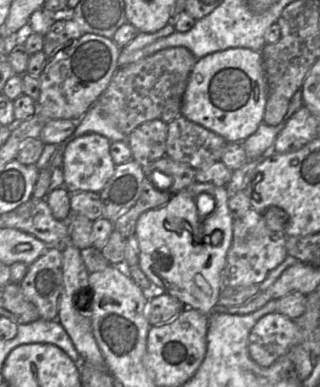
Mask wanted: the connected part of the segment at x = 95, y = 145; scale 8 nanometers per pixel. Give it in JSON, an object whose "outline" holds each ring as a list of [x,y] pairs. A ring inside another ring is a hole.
{"outline":[[[93,132],[68,143],[63,154],[63,174],[64,187],[70,193],[100,193],[104,189],[116,166],[110,145],[108,138]]]}

